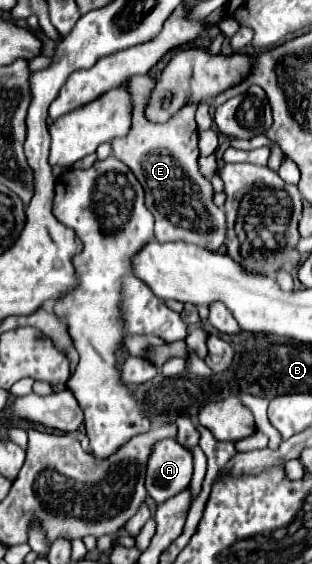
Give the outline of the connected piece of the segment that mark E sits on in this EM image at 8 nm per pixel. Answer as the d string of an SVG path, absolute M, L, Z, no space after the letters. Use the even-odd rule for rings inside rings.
M133 76L125 88L131 94L131 130L123 138L113 138L113 156L127 164L141 186L145 188L145 202L155 216L157 242L193 242L207 250L219 250L225 244L225 212L211 200L213 188L207 178L201 176L197 158L197 124L195 104L183 106L177 116L165 124L149 124L145 118L145 98L153 90L151 76Z

